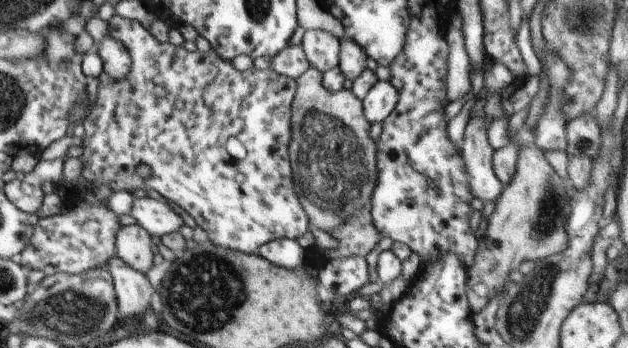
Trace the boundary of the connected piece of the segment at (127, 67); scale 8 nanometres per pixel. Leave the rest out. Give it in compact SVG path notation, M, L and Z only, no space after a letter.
M106 35L97 46L97 54L102 59L103 74L110 80L122 80L130 74L132 60L128 50L118 40Z

